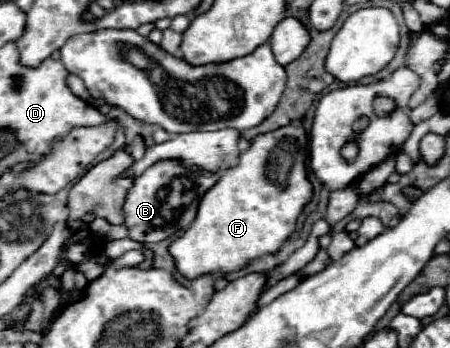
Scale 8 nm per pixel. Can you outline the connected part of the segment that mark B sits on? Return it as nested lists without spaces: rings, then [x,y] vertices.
[[[175,160],[157,162],[149,170],[145,170],[139,178],[133,180],[129,192],[125,194],[123,204],[123,216],[125,226],[129,230],[129,238],[141,244],[155,244],[161,240],[167,240],[181,230],[187,230],[189,224],[197,216],[199,208],[199,196],[203,198],[205,192],[217,182],[219,176],[201,176]]]

